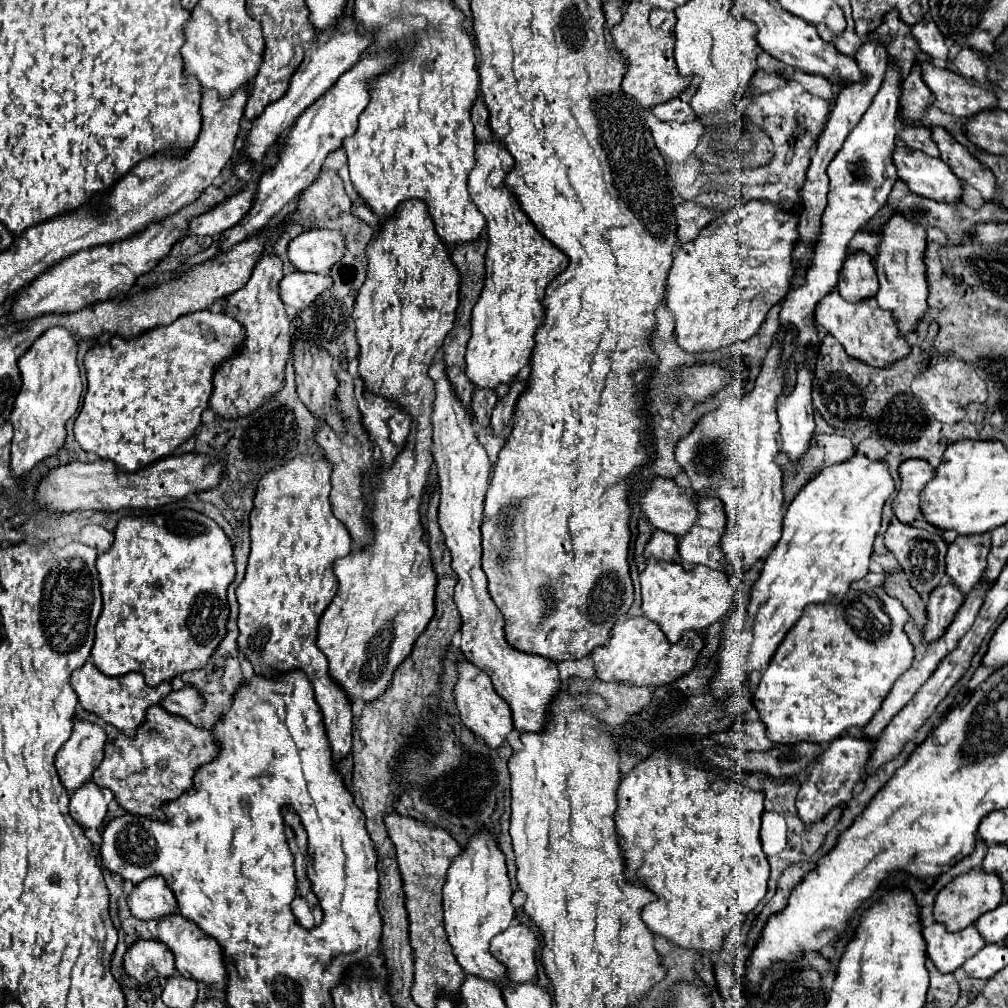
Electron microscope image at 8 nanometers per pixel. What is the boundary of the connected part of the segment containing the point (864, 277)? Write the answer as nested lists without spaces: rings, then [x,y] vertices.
[[[865,252],[849,254],[839,274],[837,292],[845,300],[867,300],[877,294],[879,282],[871,258]]]

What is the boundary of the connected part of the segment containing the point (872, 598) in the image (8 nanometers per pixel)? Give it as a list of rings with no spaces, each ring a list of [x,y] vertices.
[[[883,586],[871,588],[869,592],[849,590],[847,600],[839,604],[829,602],[807,606],[803,616],[781,640],[767,670],[761,676],[757,692],[753,694],[753,706],[757,708],[759,718],[767,728],[767,738],[773,744],[823,744],[843,736],[853,726],[863,728],[881,708],[881,702],[885,700],[895,680],[913,664],[915,652],[907,634],[903,632],[907,620],[909,612],[899,600],[891,598]]]

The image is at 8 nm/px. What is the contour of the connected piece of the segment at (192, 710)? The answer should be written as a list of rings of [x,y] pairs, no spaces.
[[[185,686],[183,690],[171,692],[161,700],[161,706],[167,712],[177,714],[181,718],[191,718],[193,714],[201,712],[203,704],[205,704],[205,700],[203,700],[201,692],[197,692],[193,686]]]

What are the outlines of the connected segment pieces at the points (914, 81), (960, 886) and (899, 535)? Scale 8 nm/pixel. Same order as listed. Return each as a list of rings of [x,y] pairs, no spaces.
[[[913,66],[911,74],[903,82],[903,94],[901,94],[901,106],[903,114],[907,118],[907,124],[915,124],[921,120],[921,114],[925,108],[931,106],[933,94],[921,80],[921,68]]]
[[[971,870],[967,874],[957,876],[951,884],[947,884],[937,900],[935,900],[935,908],[933,908],[933,918],[939,924],[945,924],[945,928],[949,932],[959,932],[967,926],[971,926],[981,914],[993,910],[995,906],[999,906],[1003,902],[1003,890],[1001,890],[1001,880],[999,876],[987,874],[983,870]]]
[[[891,518],[891,524],[889,524],[887,532],[885,532],[885,548],[889,552],[893,552],[893,556],[901,564],[903,572],[907,574],[909,584],[915,588],[915,592],[919,592],[921,598],[929,596],[931,590],[941,584],[941,580],[945,576],[947,544],[945,544],[945,540],[939,534],[927,532],[927,530],[903,524],[897,518]]]

